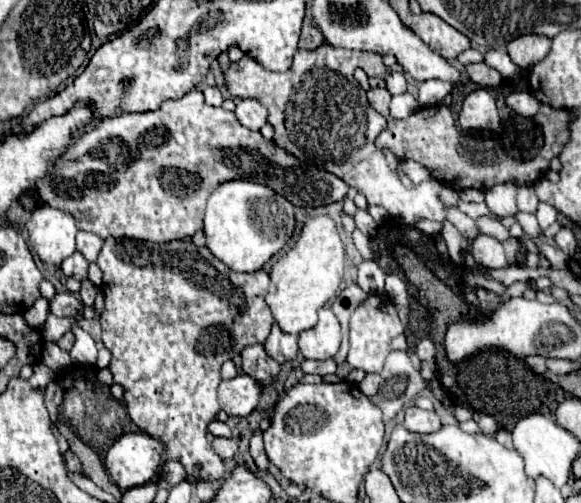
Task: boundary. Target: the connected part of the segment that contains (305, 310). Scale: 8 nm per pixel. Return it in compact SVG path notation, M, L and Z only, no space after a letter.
M330 216L310 218L298 242L290 252L286 252L270 270L270 288L266 294L266 304L270 306L274 320L288 334L300 334L318 322L318 310L326 306L340 290L344 276L346 248L340 240L336 222Z

